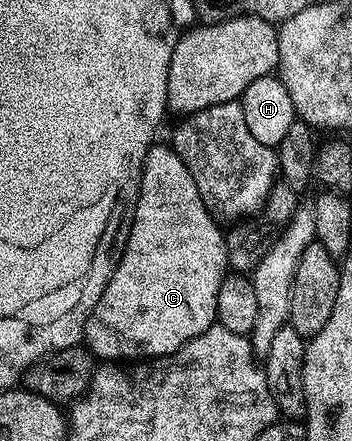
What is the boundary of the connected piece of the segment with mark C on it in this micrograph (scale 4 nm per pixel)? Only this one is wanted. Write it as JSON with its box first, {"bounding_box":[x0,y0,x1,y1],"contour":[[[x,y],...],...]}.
{"bounding_box":[84,143,229,362],"contour":[[[154,143],[150,148],[145,165],[141,171],[139,187],[136,189],[137,205],[133,207],[133,221],[131,222],[131,234],[127,238],[127,246],[123,250],[121,260],[113,269],[113,277],[107,282],[99,302],[93,307],[89,314],[89,320],[85,323],[84,343],[87,345],[94,357],[105,362],[137,362],[142,358],[156,358],[159,356],[170,356],[175,350],[179,350],[191,338],[203,334],[216,321],[217,299],[219,298],[219,286],[227,274],[229,259],[225,249],[225,232],[222,225],[214,219],[207,206],[203,204],[199,189],[195,186],[195,179],[187,170],[187,166],[179,158],[179,154],[173,151],[168,143]]]}

